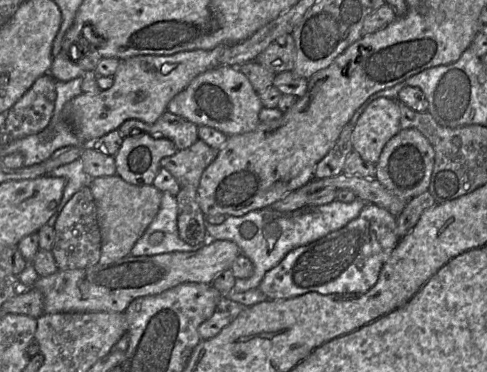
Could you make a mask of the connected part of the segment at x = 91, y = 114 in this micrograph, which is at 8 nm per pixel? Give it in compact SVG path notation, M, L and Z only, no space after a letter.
M220 45L212 50L196 49L172 55L138 55L121 59L112 86L96 93L81 93L68 101L59 114L54 133L74 132L83 142L91 144L110 131L118 130L128 119L154 123L167 111L171 99L196 76L218 67L226 46L229 45Z

